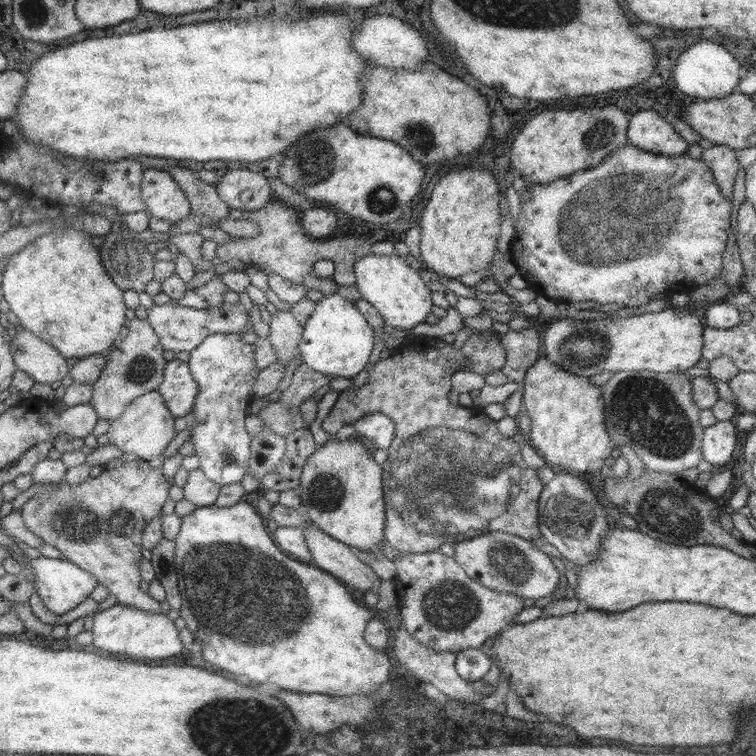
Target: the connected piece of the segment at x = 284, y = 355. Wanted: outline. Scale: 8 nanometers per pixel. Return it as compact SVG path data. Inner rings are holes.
M278 309L271 316L269 339L277 354L277 362L289 364L301 354L298 349L302 342L304 326L294 313Z

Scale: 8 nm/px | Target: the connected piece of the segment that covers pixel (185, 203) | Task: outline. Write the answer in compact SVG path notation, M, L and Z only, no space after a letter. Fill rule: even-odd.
M145 170L140 192L148 214L174 226L192 212L190 199L167 171Z

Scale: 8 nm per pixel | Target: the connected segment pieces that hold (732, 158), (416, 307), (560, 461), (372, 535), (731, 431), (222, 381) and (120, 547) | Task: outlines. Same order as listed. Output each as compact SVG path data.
M714 145L703 150L703 161L712 169L720 193L734 200L734 183L740 170L738 152L725 145Z
M368 254L356 262L354 270L361 298L381 312L387 329L412 329L432 314L432 290L426 286L422 271L412 268L404 257Z
M543 353L527 370L522 385L525 387L524 409L531 418L531 431L527 438L536 452L541 453L541 456L546 459L548 466L556 471L580 476L600 471L604 460L610 456L616 446L606 428L602 388L590 383L590 377L580 376L562 369L560 365L549 361L549 358Z
M356 436L346 440L333 437L318 447L307 458L298 489L309 520L320 530L349 547L380 550L385 541L386 518L383 465L374 460L373 451Z
M718 421L704 429L703 459L712 465L722 466L734 460L732 452L736 446L736 426L731 421Z
M215 332L209 334L190 352L189 371L198 383L198 395L189 419L189 441L199 458L199 468L217 485L239 483L249 471L251 459L250 434L244 427L246 408L254 400L250 391L259 375L255 346L244 342L242 335Z
M138 459L123 463L115 469L106 468L99 476L88 477L80 485L69 485L63 480L57 484L56 489L29 498L20 511L30 531L39 536L44 544L51 544L61 550L64 558L94 574L99 584L106 586L109 594L115 596L118 603L144 612L162 613L161 602L142 592L139 587L142 582L140 560L144 527L162 512L170 487L171 484L162 474L161 467L151 467L144 459Z

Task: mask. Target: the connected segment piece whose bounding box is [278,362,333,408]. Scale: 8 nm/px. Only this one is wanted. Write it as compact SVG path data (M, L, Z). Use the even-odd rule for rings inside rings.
M304 362L295 368L292 376L292 384L282 392L279 403L292 407L299 407L302 401L313 397L319 388L329 384L333 378L324 373L316 373Z

